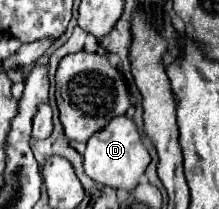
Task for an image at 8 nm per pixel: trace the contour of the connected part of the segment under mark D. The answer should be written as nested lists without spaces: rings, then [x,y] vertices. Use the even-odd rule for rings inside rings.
[[[126,116],[114,118],[104,130],[96,132],[88,144],[86,144],[86,154],[84,154],[84,172],[94,180],[110,188],[124,188],[132,190],[138,186],[140,176],[144,174],[146,166],[150,164],[150,154],[142,144],[142,138],[138,134],[138,128],[134,120]]]

